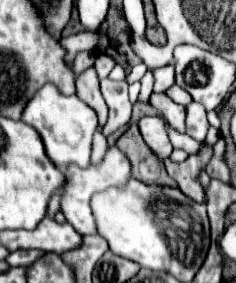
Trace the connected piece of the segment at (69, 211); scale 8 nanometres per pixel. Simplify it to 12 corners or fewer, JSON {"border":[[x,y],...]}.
{"border":[[116,145],[98,165],[68,165],[60,211],[80,233],[96,233],[90,197],[124,185],[130,165]]}

